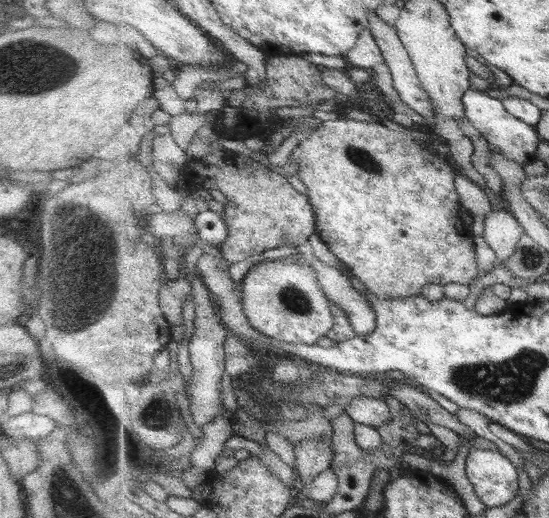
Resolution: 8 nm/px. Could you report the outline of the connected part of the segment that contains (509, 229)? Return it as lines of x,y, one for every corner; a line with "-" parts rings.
502,207
493,211
485,223
484,237
507,266
508,260
517,254
522,236
526,233
522,222
509,208

